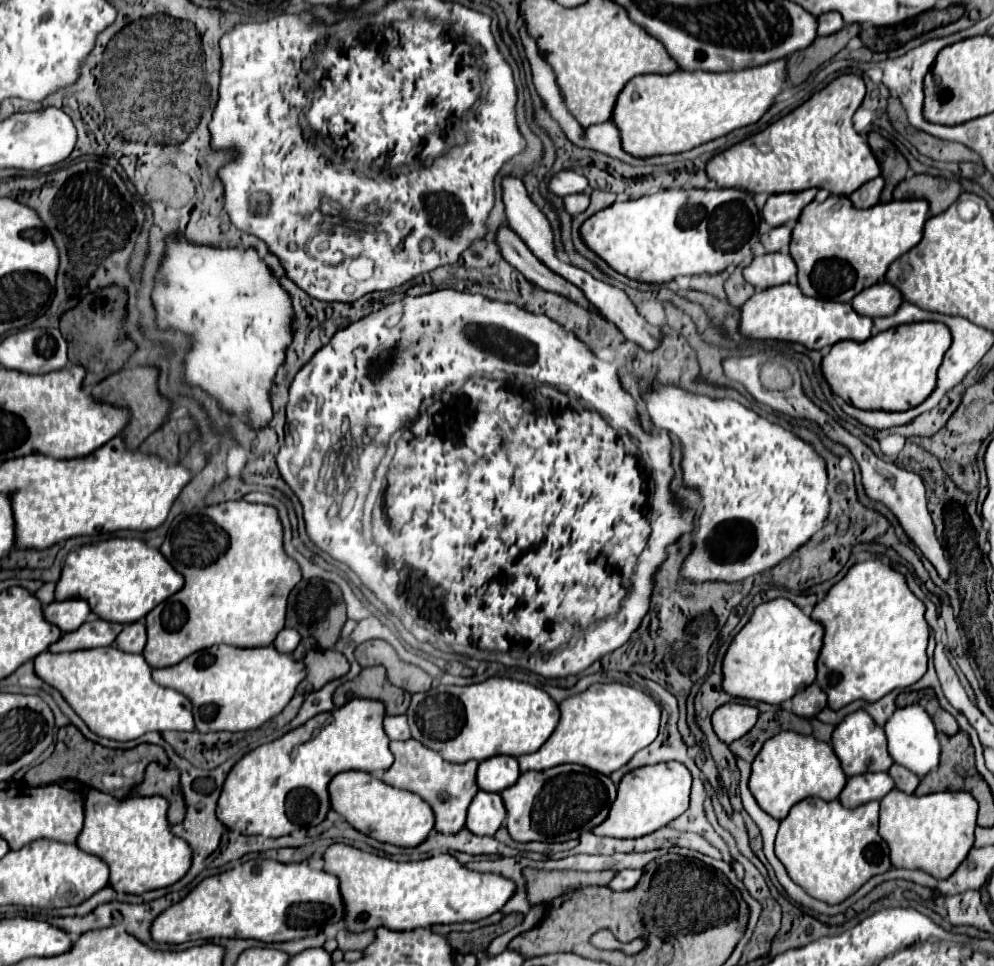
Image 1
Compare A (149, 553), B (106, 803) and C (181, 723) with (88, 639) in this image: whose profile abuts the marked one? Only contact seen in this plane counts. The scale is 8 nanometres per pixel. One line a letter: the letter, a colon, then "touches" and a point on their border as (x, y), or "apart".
A: touches (111, 621)
B: apart
C: touches (81, 649)

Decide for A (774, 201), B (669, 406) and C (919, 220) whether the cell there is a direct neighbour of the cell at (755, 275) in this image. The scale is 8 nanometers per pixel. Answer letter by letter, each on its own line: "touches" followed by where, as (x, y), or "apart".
A: apart
B: apart
C: touches (796, 265)

